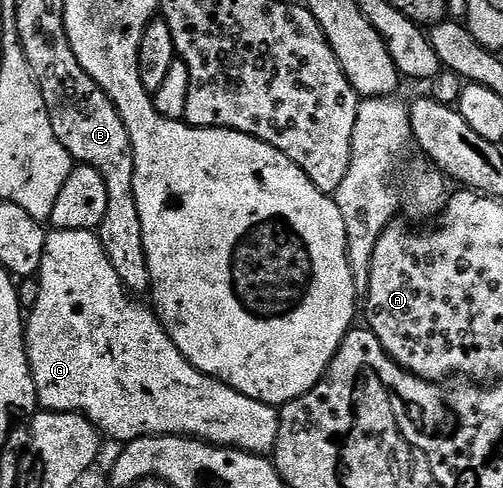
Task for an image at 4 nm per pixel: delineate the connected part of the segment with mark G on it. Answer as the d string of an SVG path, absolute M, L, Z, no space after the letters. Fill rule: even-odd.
M51 230L41 258L39 293L25 320L27 357L39 399L38 407L48 412L80 412L104 437L118 442L146 436L190 436L221 448L271 454L279 429L279 408L257 402L233 386L197 370L177 350L162 322L146 303L138 304L124 288L105 246L95 232Z

